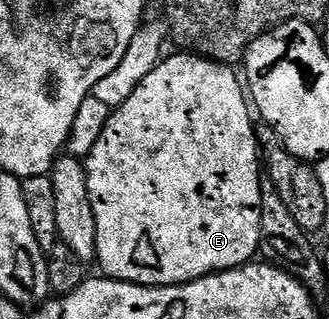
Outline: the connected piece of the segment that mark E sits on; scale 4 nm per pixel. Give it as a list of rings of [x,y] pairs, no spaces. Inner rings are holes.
[[[195,53],[176,54],[180,55],[169,54],[161,58],[160,64],[150,72],[146,81],[142,81],[142,85],[138,85],[138,89],[134,89],[134,93],[126,97],[122,106],[109,114],[106,129],[102,129],[102,137],[98,137],[98,145],[94,145],[94,149],[86,157],[90,205],[94,205],[94,221],[98,225],[96,263],[104,270],[101,272],[107,278],[121,279],[123,283],[136,283],[140,287],[177,287],[180,283],[192,283],[207,275],[232,271],[253,262],[260,249],[262,152],[256,141],[256,127],[252,123],[253,112],[250,110],[245,84],[239,74],[236,76],[232,72],[235,70],[231,66],[215,63],[213,59],[205,59]]]

